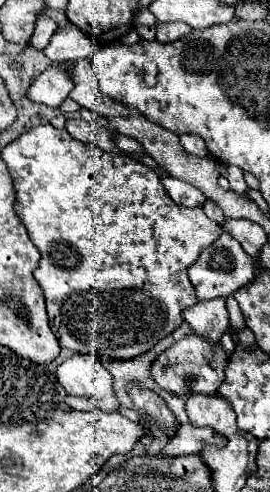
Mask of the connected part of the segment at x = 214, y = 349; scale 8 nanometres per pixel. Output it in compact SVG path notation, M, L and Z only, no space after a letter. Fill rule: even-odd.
M188 335L182 341L176 341L168 351L160 353L156 361L152 363L152 379L170 393L176 393L180 397L190 397L194 393L200 395L214 395L224 379L224 367L228 363L228 355L224 353L222 345L210 343L202 337Z

